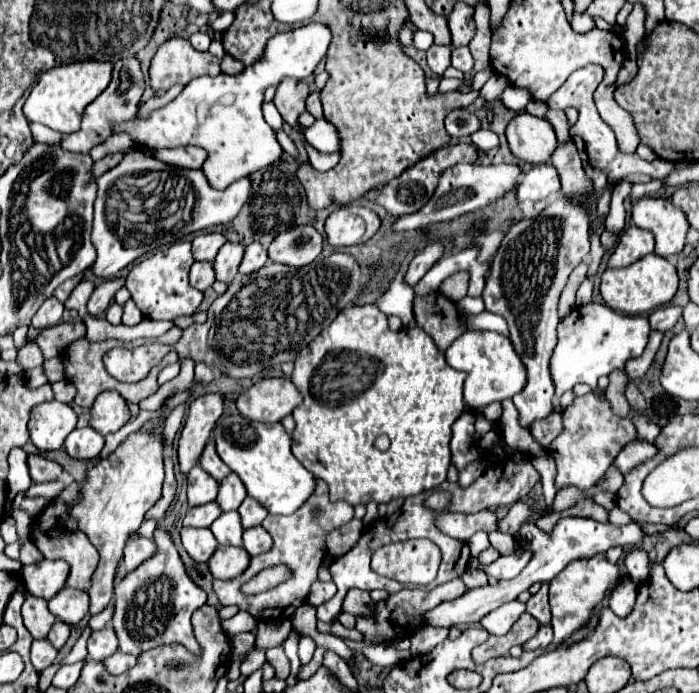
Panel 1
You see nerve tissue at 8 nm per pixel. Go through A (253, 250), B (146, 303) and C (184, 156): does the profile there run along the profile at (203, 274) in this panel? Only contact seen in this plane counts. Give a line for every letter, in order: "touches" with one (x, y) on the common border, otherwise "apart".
A: apart
B: touches (190, 283)
C: apart

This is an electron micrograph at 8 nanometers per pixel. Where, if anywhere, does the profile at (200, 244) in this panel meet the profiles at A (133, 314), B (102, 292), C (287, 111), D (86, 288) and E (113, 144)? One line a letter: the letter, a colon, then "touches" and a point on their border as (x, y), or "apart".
A: apart
B: apart
C: apart
D: apart
E: apart

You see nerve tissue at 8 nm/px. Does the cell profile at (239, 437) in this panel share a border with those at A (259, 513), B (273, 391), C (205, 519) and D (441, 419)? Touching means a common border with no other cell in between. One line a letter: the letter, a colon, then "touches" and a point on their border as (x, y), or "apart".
A: touches (259, 503)
B: touches (253, 420)
C: apart
D: touches (299, 459)

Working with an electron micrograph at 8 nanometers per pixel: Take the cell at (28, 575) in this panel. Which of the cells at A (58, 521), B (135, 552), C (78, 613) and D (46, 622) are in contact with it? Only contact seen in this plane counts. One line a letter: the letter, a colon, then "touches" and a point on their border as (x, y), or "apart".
A: touches (64, 562)
B: apart
C: touches (57, 592)
D: touches (37, 596)

